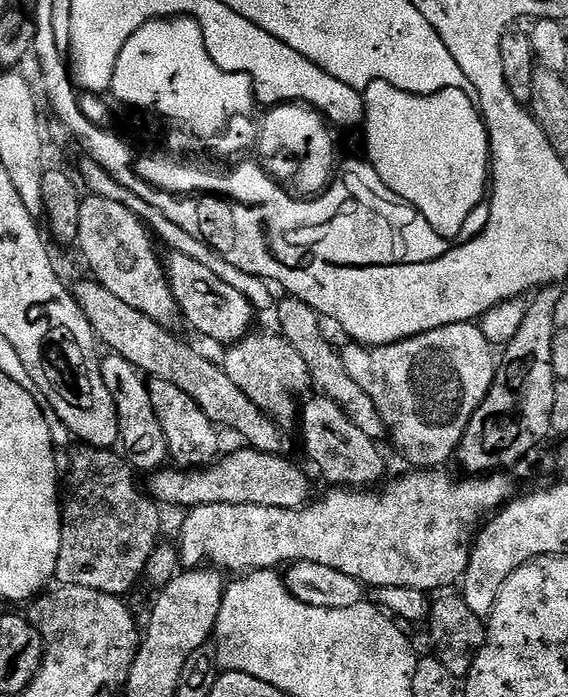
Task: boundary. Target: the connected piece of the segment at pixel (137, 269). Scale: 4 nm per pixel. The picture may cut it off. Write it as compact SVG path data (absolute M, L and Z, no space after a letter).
M85 195L80 201L77 241L94 279L112 291L122 302L142 310L146 318L154 318L164 328L175 329L178 321L176 299L168 284L162 256L156 253L157 241L144 224L126 206L100 197Z

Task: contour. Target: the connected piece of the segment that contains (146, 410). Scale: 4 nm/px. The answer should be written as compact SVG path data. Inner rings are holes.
M115 354L105 355L101 359L100 369L102 378L106 382L106 388L110 390L110 398L114 398L120 427L118 444L122 449L124 459L137 473L151 474L163 469L169 459L168 443L166 434L162 434L162 426L158 426L158 414L154 414L154 406L150 402L148 380L144 373L130 362L126 362L126 358Z

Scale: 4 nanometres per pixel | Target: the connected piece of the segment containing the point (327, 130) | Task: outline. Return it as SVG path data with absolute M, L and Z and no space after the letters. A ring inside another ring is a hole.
M299 102L278 104L263 113L258 141L259 163L286 192L297 198L317 198L332 187L338 173L336 140L327 120Z

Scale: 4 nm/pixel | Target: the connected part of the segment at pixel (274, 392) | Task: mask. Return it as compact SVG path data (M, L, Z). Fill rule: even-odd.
M256 330L237 340L225 351L228 353L222 359L222 367L226 374L230 374L234 386L238 386L254 406L261 408L281 429L288 430L291 424L293 427L297 423L303 392L313 387L312 376L306 370L302 354L290 346L285 336L272 332Z

